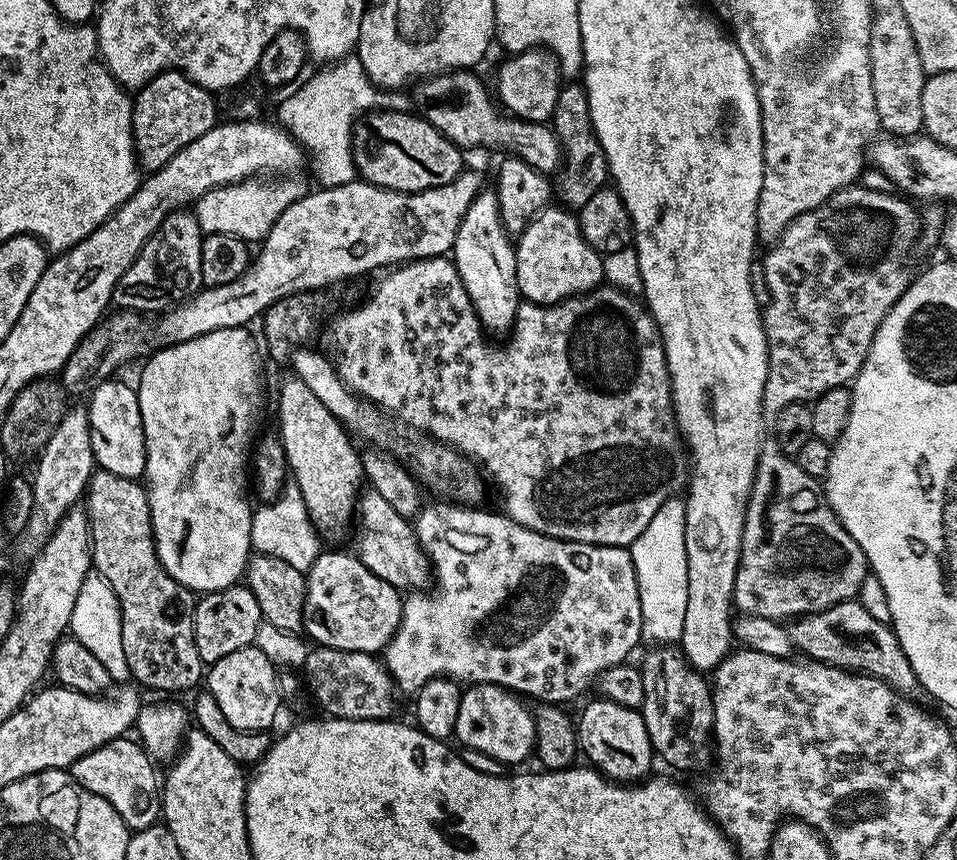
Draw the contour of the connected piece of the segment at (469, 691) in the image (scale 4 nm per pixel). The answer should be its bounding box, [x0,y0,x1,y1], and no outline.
[455,684,536,766]

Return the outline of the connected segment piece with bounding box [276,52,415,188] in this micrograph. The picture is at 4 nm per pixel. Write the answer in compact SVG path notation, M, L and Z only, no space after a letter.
M354 52L344 56L340 61L333 61L327 66L312 75L306 82L301 81L278 106L277 123L287 129L292 137L301 144L301 147L311 156L310 168L316 181L321 187L333 188L334 186L345 185L357 177L355 153L354 153L354 122L357 116L366 113L368 110L395 112L412 112L415 109L413 97L404 90L379 89L366 74L362 66L360 56Z

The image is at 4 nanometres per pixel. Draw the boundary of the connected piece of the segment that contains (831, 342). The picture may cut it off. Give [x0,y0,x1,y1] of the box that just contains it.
[762,187,921,418]

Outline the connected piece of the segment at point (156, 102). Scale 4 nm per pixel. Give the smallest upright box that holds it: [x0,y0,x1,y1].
[132,72,218,173]

